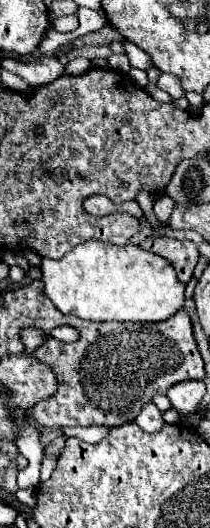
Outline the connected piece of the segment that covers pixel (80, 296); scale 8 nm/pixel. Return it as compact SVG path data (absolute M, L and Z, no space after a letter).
M85 241L61 259L43 259L45 295L61 313L89 321L133 321L155 323L175 315L185 303L185 283L179 283L167 259L147 253L135 245L111 245Z

